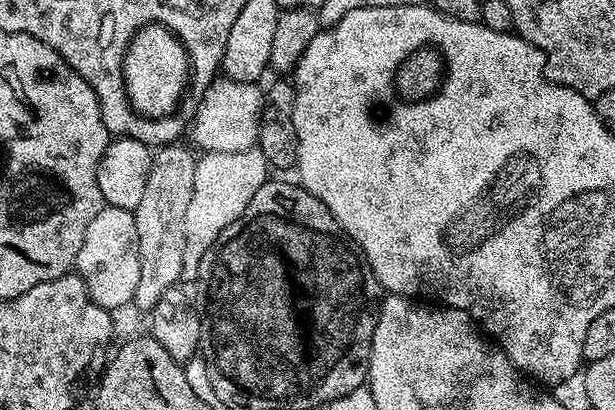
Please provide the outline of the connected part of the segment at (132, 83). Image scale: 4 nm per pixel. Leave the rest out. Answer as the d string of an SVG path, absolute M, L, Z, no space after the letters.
M158 24L142 27L134 35L122 63L126 92L134 109L150 119L173 114L189 86L189 59L177 37Z

